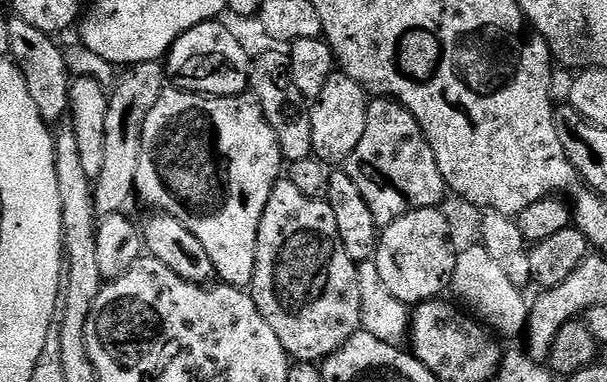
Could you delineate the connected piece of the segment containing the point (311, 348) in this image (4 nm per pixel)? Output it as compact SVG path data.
M289 179L278 180L259 222L251 295L294 361L323 362L361 328L357 266L343 250L328 200L307 198Z

